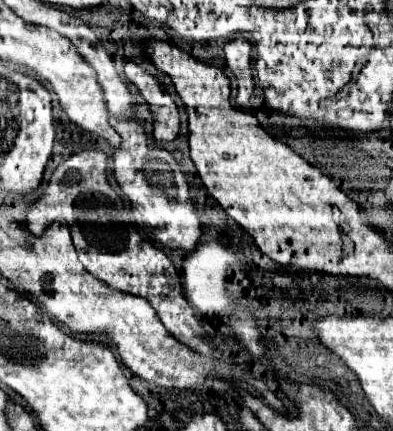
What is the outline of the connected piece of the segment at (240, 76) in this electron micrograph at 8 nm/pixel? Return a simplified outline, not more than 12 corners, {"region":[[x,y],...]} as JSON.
{"region":[[227,43],[225,61],[245,105],[253,95],[249,43]]}

